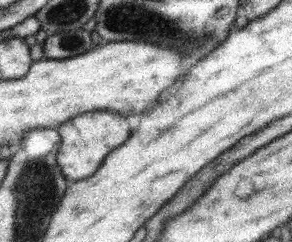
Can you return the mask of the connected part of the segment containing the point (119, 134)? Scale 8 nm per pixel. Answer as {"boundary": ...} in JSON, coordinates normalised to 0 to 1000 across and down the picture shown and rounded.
{"boundary":[[[370,459],[277,471],[202,533],[216,558],[209,636],[202,640],[205,686],[233,736],[250,748],[291,744],[332,719],[373,636],[411,616],[459,550],[428,479]]]}

